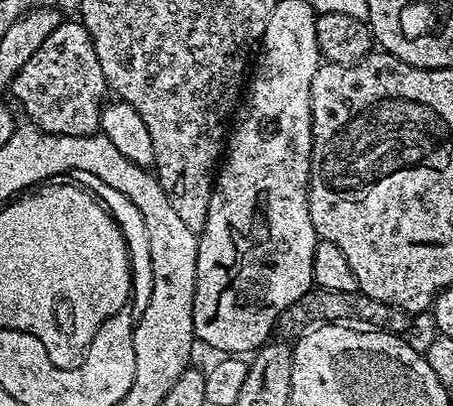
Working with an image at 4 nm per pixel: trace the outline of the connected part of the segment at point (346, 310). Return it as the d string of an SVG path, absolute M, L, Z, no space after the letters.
M311 287L304 295L300 295L300 299L296 299L296 303L292 303L280 314L276 329L286 339L301 337L315 323L337 323L346 325L352 331L402 335L405 334L404 331L409 327L410 321L412 321L411 314L405 313L400 307L380 303L380 299L372 299L361 291L328 291Z

